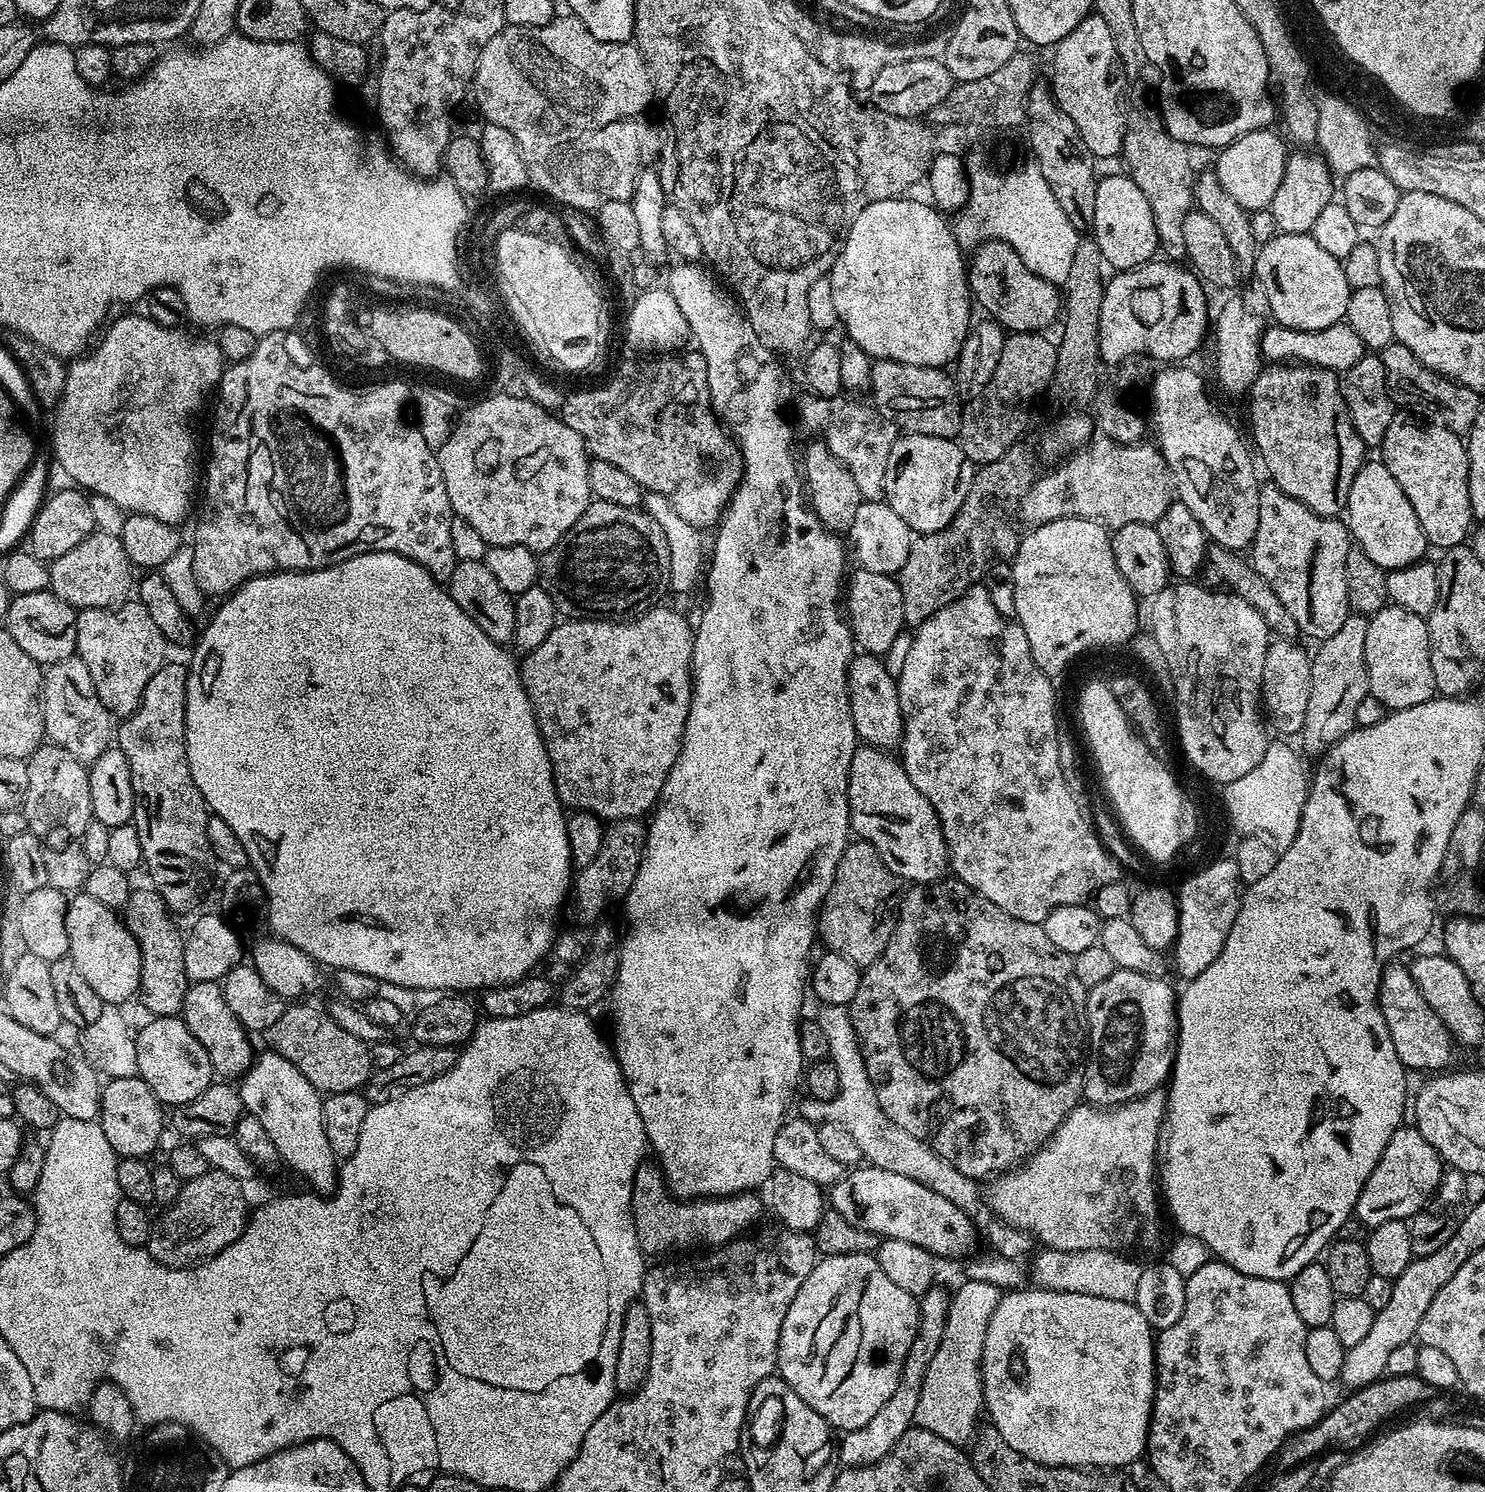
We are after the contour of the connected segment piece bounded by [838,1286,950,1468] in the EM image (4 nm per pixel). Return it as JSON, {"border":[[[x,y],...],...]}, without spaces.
{"border":[[[933,1286],[919,1297],[920,1325],[918,1334],[914,1334],[914,1343],[910,1345],[910,1354],[906,1354],[906,1362],[902,1366],[902,1374],[898,1386],[894,1386],[894,1394],[886,1398],[886,1406],[853,1432],[845,1432],[838,1440],[838,1460],[844,1468],[861,1468],[863,1464],[878,1462],[888,1453],[913,1427],[916,1411],[918,1410],[918,1398],[922,1398],[922,1382],[926,1382],[926,1370],[930,1370],[930,1362],[934,1362],[934,1354],[938,1354],[938,1346],[942,1346],[942,1338],[946,1330],[946,1318],[948,1317],[949,1289]]]}

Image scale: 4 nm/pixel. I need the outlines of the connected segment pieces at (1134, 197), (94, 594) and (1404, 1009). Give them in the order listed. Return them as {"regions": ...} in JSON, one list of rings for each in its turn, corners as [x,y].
{"regions":[[[[1127,174],[1108,176],[1097,183],[1090,231],[1091,239],[1095,240],[1105,265],[1109,269],[1112,267],[1112,270],[1128,272],[1131,268],[1147,264],[1161,247],[1160,235],[1155,229],[1154,214],[1146,194],[1142,194]]],[[[103,530],[91,532],[86,539],[78,542],[78,546],[74,546],[74,550],[70,550],[67,554],[62,554],[62,558],[51,561],[48,564],[48,588],[58,598],[62,598],[62,602],[66,602],[70,607],[77,610],[85,608],[115,608],[129,599],[128,591],[133,591],[134,576],[132,580],[133,565],[128,559],[126,550],[122,546],[119,535]]],[[[1395,964],[1385,967],[1380,977],[1380,1009],[1386,1018],[1386,1030],[1390,1030],[1390,1042],[1394,1042],[1394,1050],[1398,1050],[1398,1058],[1405,1069],[1439,1073],[1451,1065],[1448,1063],[1452,1060],[1453,1033],[1438,1018],[1438,1014],[1434,1014],[1426,998],[1422,998],[1411,971],[1405,965],[1403,968]]]]}

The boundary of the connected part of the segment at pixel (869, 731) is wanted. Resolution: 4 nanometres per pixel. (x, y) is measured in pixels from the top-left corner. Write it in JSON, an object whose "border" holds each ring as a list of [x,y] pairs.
{"border":[[[856,654],[848,663],[848,701],[850,702],[850,714],[856,727],[856,735],[865,745],[885,750],[896,750],[900,747],[900,739],[904,732],[902,722],[902,706],[898,702],[898,690],[896,689],[897,677],[888,673],[888,668],[883,664],[884,660],[879,656]]]}

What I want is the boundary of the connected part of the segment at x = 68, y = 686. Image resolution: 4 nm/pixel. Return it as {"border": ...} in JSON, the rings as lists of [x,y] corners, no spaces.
{"border":[[[74,655],[57,664],[47,665],[42,676],[40,709],[44,712],[45,737],[51,743],[62,746],[62,750],[74,754],[74,758],[78,758],[78,762],[82,762],[85,766],[90,766],[105,750],[113,747],[114,717],[106,710],[106,706],[102,706],[102,698],[98,698],[94,690],[94,682],[90,678],[90,670],[86,670],[86,662],[82,662],[79,656]]]}

